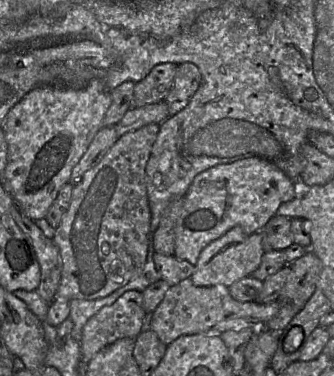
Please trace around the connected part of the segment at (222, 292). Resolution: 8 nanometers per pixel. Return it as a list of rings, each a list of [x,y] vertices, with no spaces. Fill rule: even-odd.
[[[190,277],[170,287],[152,312],[150,329],[165,345],[169,346],[183,335],[218,335],[228,330],[246,327],[266,327],[267,322],[279,311],[278,301],[262,304],[256,301],[240,302],[231,296],[224,285],[195,286]]]

